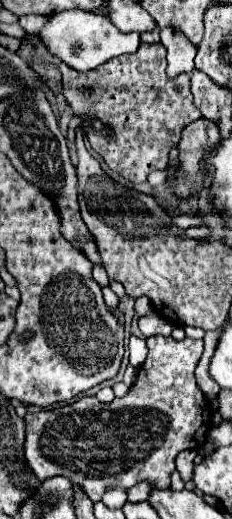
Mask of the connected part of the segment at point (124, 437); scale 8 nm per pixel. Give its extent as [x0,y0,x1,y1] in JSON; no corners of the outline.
[24,337,210,503]

